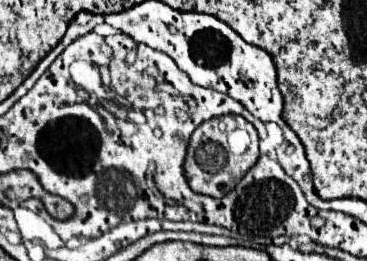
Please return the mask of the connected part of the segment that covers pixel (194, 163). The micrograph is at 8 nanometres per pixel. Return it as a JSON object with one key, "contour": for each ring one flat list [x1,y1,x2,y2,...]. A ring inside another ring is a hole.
{"contour":[[225,114,219,118,205,120,191,134,187,156,183,162,183,174,193,192,205,194,211,198,223,198,231,186,243,178,243,174,257,162,259,158,259,138,253,124,249,124,243,116]]}

